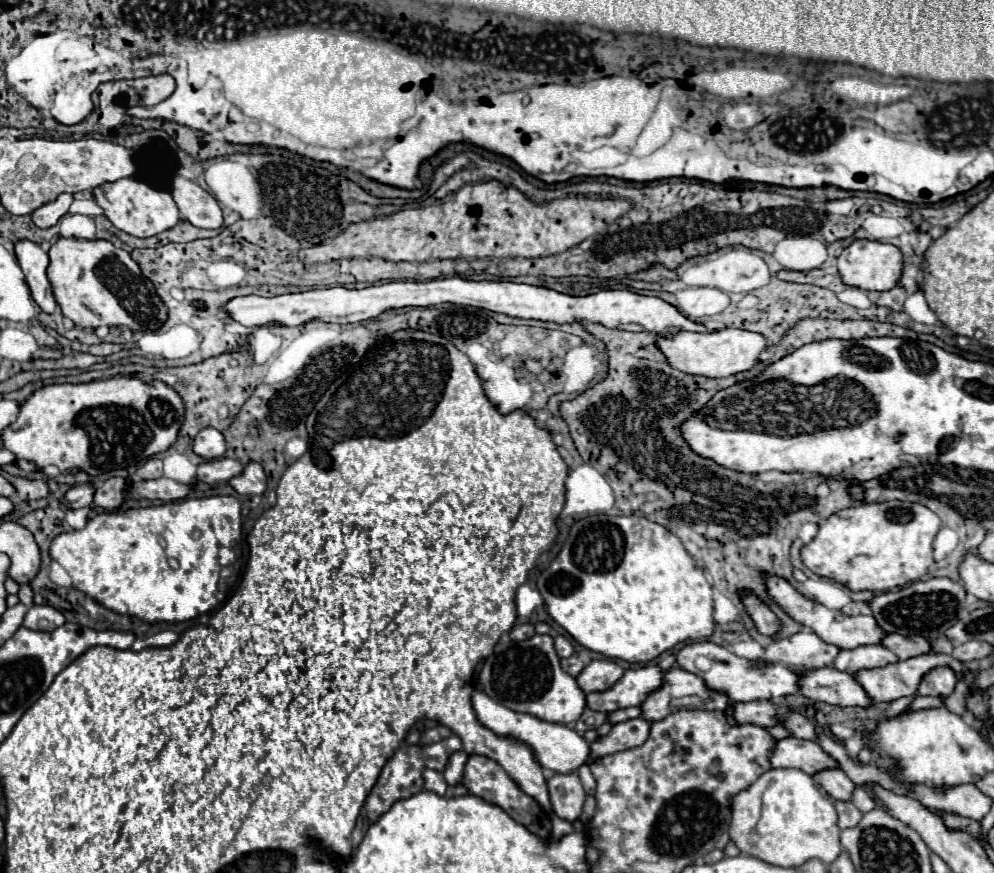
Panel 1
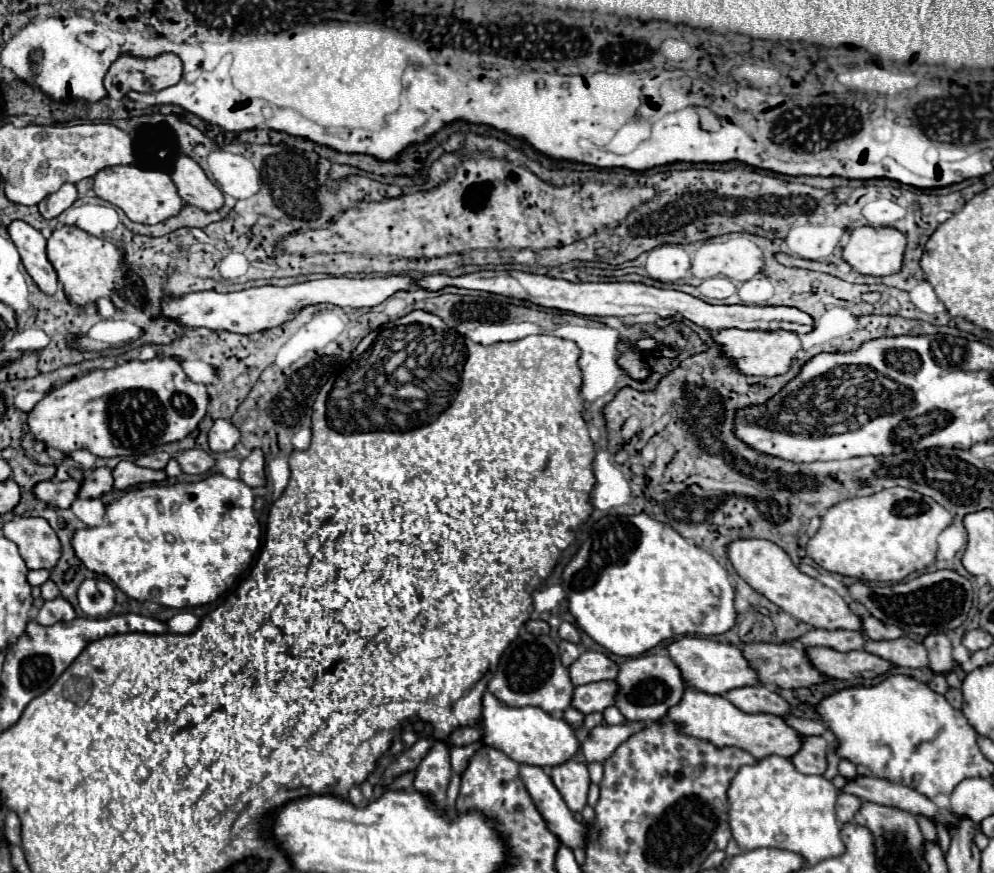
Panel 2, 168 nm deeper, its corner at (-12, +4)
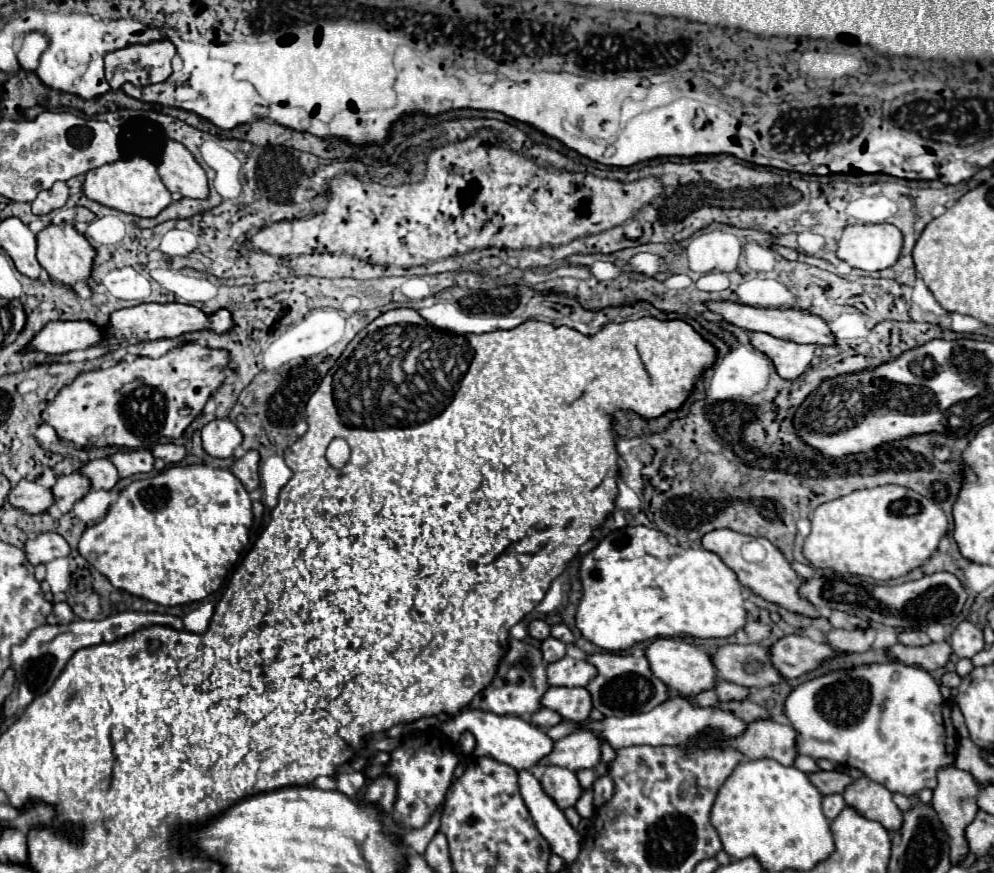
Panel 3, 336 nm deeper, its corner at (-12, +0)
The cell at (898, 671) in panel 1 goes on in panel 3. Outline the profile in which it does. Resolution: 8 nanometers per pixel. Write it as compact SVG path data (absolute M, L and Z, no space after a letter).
M801 634L783 636L775 646L771 646L771 660L785 678L799 678L813 672L833 656L839 656L839 652L829 644L813 642Z

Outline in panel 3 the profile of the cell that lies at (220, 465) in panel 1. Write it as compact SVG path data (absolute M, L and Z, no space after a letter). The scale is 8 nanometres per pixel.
M157 444L153 448L153 456L161 458L165 464L179 464L187 456L187 448L179 444Z

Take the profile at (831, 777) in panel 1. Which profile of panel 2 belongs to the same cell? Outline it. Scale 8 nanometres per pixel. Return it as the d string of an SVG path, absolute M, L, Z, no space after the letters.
M801 736L801 748L789 760L803 774L825 774L825 748L823 736Z

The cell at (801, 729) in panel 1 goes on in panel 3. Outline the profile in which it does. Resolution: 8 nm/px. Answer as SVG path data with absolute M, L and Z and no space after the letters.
M719 680L717 688L715 688L715 694L717 694L717 698L723 700L723 702L729 702L729 700L743 702L743 700L747 700L749 690L743 688L743 686L737 686L737 684L731 684L731 682L725 682L725 680Z

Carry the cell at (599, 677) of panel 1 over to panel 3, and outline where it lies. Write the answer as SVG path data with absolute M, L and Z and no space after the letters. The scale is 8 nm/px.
M565 656L547 666L547 678L551 686L587 686L597 676L597 668L587 660L573 660Z

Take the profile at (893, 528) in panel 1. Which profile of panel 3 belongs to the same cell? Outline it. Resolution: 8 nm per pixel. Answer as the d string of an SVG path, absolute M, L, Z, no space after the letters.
M879 486L821 504L813 512L811 534L805 540L803 554L815 568L829 568L841 574L867 576L873 580L891 580L923 566L937 550L939 538L947 534L947 526L949 522L945 512L933 500L927 500L925 496L903 486Z

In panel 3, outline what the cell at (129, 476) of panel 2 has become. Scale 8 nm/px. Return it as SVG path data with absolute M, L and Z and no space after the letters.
M93 460L81 468L81 472L91 480L93 490L111 490L119 480L119 472L111 460Z

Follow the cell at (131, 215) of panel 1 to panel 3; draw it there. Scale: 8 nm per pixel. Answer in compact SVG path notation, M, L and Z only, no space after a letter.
M135 156L131 160L117 160L115 164L105 164L101 168L87 172L83 192L89 200L95 200L103 206L109 206L139 218L155 218L161 210L165 210L173 202L171 192L167 192L167 188L163 186L157 174L157 166L141 156Z

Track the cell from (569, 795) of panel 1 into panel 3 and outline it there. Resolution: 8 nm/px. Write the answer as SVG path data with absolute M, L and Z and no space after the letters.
M547 766L545 774L541 778L541 784L543 784L543 790L555 800L555 804L561 810L573 808L583 794L577 774L569 768L561 768L561 766Z

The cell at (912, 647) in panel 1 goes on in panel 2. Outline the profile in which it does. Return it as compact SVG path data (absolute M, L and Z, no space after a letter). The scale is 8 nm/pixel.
M863 616L863 634L871 640L895 640L905 636L905 632L899 626L883 624L881 620L875 620L875 616Z

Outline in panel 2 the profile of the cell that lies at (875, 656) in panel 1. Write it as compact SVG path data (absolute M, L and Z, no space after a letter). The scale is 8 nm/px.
M899 638L899 640L867 640L865 652L871 652L883 660L889 660L895 666L905 668L923 668L927 666L927 650L923 644L911 640L911 638Z

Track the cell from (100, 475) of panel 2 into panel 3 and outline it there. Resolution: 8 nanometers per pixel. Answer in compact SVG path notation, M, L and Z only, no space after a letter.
M73 472L69 476L59 476L51 490L55 496L55 506L61 512L71 512L73 504L91 492L91 480L81 472Z

